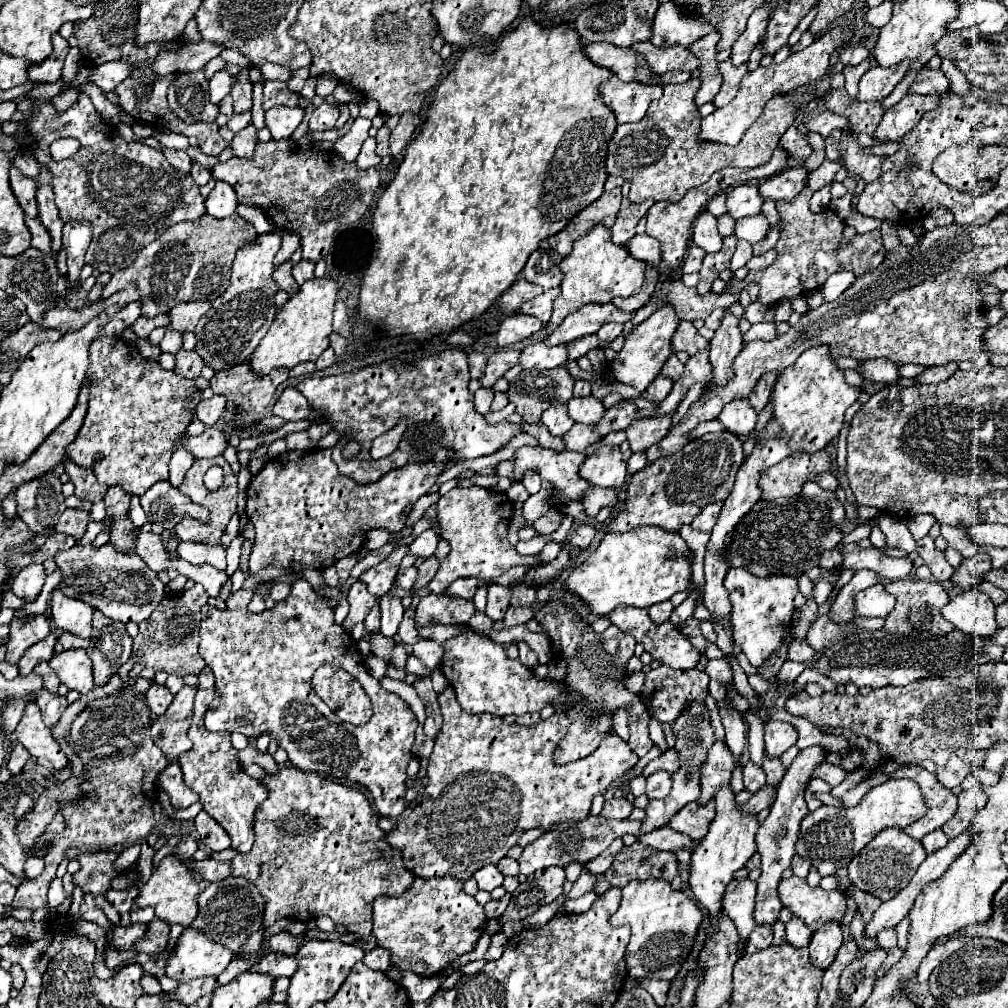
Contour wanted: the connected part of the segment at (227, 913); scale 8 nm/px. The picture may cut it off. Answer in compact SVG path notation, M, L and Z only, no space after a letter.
M226 877L222 881L210 883L200 893L200 915L190 927L196 927L204 931L212 941L224 943L230 951L238 953L246 937L262 927L262 915L264 915L264 897L260 891L256 891L256 885L240 879L240 877Z

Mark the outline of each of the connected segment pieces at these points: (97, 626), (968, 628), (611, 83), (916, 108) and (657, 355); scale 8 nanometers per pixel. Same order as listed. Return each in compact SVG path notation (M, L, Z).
M94 613L92 645L88 647L88 657L94 663L94 683L106 685L118 673L118 669L130 659L132 639L122 623L112 623L112 619Z
M980 587L962 591L950 599L948 605L944 605L942 615L950 623L954 623L956 629L968 635L976 637L990 637L996 633L998 625L994 619L994 603L986 593L980 591Z
M614 75L600 85L600 99L606 107L612 109L618 123L640 121L646 115L650 103L660 99L660 95L660 85L644 85L638 81L624 83Z
M910 93L900 103L896 103L884 113L880 127L872 137L882 143L900 141L902 135L908 133L920 121L920 117L932 107L936 107L936 95L912 95Z
M664 305L652 317L648 317L644 323L634 327L634 331L626 335L624 347L620 349L616 359L612 363L608 363L608 369L614 377L614 381L624 383L624 385L632 385L634 389L638 389L642 393L656 379L656 375L660 373L660 369L662 369L664 361L668 359L668 355L674 353L674 349L670 345L670 339L676 331L678 323L680 323L680 319L674 313L674 309Z

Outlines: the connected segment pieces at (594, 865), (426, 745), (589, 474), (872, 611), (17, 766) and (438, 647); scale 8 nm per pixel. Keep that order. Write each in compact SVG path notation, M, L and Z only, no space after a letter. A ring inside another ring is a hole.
M614 839L612 845L610 845L606 851L602 851L596 859L592 859L592 863L586 863L584 869L586 869L590 875L600 875L600 873L604 873L604 871L612 865L612 859L614 859L616 851L620 851L622 845L624 845L622 839Z
M418 725L415 732L415 741L412 752L415 758L429 758L434 747L434 739L424 734L423 726Z
M602 445L580 465L580 477L598 487L622 487L626 483L626 461L618 445Z
M876 583L860 595L856 595L856 615L864 617L886 617L894 609L894 595L884 591L882 583Z
M16 745L16 747L12 749L12 753L10 753L10 757L8 757L6 767L8 767L8 771L10 771L12 775L18 775L18 773L24 769L24 765L26 765L28 759L30 759L30 753L28 753L24 747Z
M422 639L412 647L412 655L416 655L426 667L440 667L442 653L444 653L444 647L438 641Z

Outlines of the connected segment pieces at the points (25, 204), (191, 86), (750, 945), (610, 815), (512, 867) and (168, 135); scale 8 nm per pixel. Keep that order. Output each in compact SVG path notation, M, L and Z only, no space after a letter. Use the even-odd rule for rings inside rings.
M10 167L10 187L12 187L22 211L26 215L30 215L30 217L38 217L36 183L34 183L34 179L28 179L16 167Z
M172 83L168 87L168 105L186 123L212 123L218 115L218 105L210 101L208 83Z
M756 927L756 929L750 933L750 937L746 939L744 949L746 949L746 953L756 953L756 951L760 951L760 949L770 947L768 943L772 943L772 929L770 929L770 927Z
M610 797L604 803L602 817L606 817L606 819L628 819L632 809L634 809L634 805L628 799L624 799L624 797Z
M510 857L500 859L500 861L498 861L498 869L500 869L502 875L518 875L518 873L520 873L520 871L518 871L518 861L514 861L514 859L510 859Z
M171 131L154 132L153 137L162 145L177 150L187 150L189 147L188 137Z

